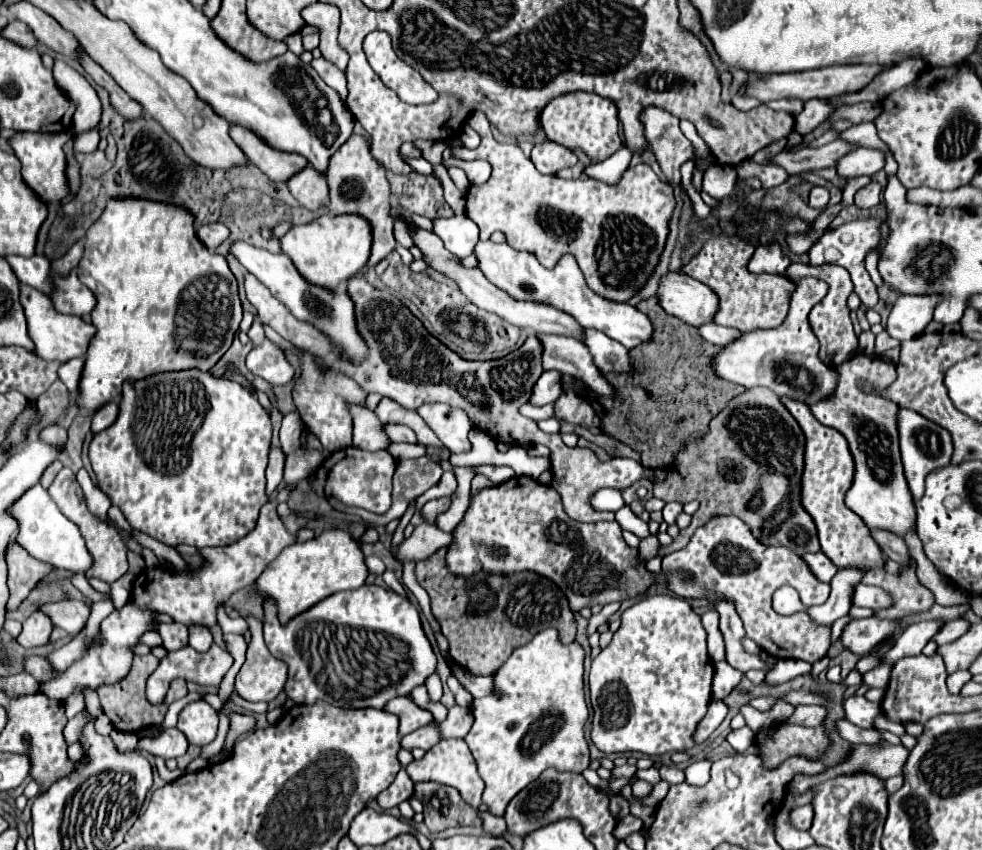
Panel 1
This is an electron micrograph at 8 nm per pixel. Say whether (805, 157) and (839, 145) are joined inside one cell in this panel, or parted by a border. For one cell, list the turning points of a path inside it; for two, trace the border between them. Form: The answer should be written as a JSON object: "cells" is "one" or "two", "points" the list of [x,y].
{"cells":"one","points":[[821,154]]}

